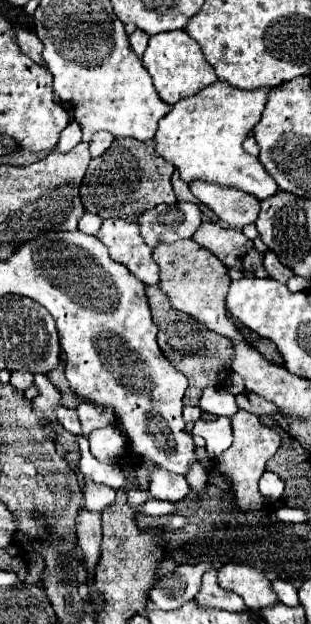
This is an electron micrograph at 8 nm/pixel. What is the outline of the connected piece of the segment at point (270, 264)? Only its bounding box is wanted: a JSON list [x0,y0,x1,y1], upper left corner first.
[263,251,293,283]

